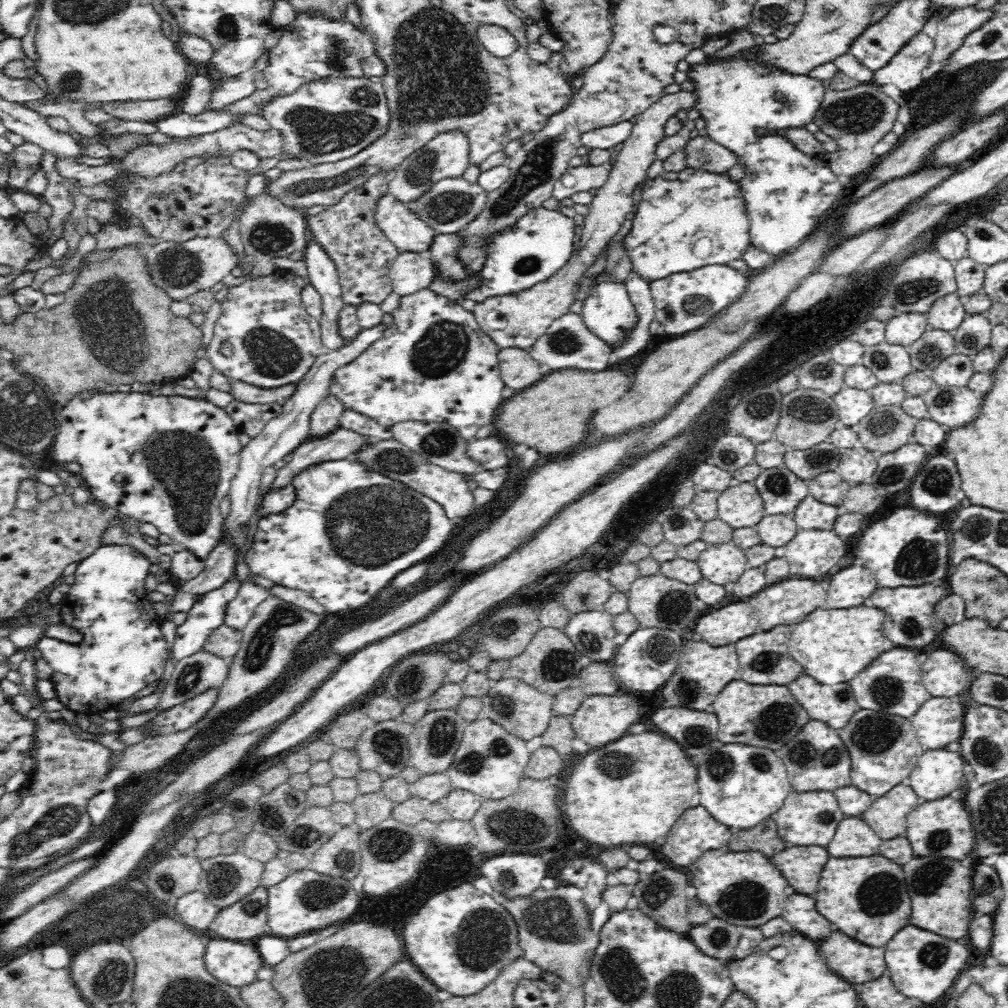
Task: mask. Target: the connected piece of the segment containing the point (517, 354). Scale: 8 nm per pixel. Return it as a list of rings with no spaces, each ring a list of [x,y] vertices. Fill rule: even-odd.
[[[501,348],[497,359],[499,378],[508,388],[516,388],[516,390],[528,388],[534,382],[538,382],[542,376],[555,371],[550,370],[546,364],[540,364],[526,350],[519,348]]]

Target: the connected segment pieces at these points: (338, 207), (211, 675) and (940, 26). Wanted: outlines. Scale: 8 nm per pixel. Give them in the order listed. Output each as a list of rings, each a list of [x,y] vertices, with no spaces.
[[[395,169],[377,170],[363,183],[347,190],[335,203],[325,205],[318,214],[306,215],[309,240],[325,250],[339,273],[344,304],[380,304],[393,291],[389,269],[400,250],[376,224],[375,214],[380,198],[390,192],[388,182],[394,172]]]
[[[203,649],[196,652],[196,654],[191,654],[174,663],[174,671],[171,673],[171,677],[167,681],[166,686],[164,686],[162,696],[160,696],[160,700],[158,700],[156,706],[151,710],[142,711],[130,717],[119,718],[121,729],[115,730],[114,734],[120,734],[120,732],[130,727],[143,725],[149,720],[152,720],[155,716],[158,716],[158,714],[162,714],[162,712],[170,710],[170,708],[174,708],[174,706],[196,698],[198,694],[204,694],[204,692],[208,692],[208,690],[219,689],[221,684],[224,684],[229,673],[228,658],[222,658],[217,654]]]
[[[991,4],[988,8],[966,6],[957,8],[945,15],[936,14],[924,24],[922,30],[935,42],[930,64],[942,64],[954,50],[958,50],[963,40],[984,22],[996,17],[997,10]]]

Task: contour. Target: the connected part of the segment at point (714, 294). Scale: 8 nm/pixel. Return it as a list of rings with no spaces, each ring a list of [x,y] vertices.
[[[728,265],[701,266],[690,272],[670,274],[660,281],[649,283],[655,308],[655,320],[664,326],[666,334],[684,334],[694,328],[709,326],[716,314],[734,304],[746,292],[749,273],[736,270]]]

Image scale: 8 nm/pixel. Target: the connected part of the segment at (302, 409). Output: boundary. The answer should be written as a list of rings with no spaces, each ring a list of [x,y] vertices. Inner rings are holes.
[[[382,322],[379,325],[369,329],[361,329],[361,331],[349,340],[349,342],[334,351],[327,351],[321,354],[311,366],[311,369],[295,383],[295,389],[284,405],[284,410],[280,416],[270,420],[265,424],[265,427],[259,432],[256,438],[248,441],[246,446],[242,447],[240,452],[240,462],[237,474],[232,480],[229,491],[231,502],[231,510],[229,516],[225,519],[225,534],[224,537],[234,543],[236,547],[245,549],[249,542],[248,537],[242,531],[242,524],[253,523],[252,519],[256,516],[258,505],[260,504],[259,496],[261,494],[261,481],[264,468],[274,465],[282,460],[287,454],[291,454],[303,442],[310,438],[310,418],[316,405],[330,393],[330,384],[332,376],[338,368],[346,366],[349,362],[356,360],[358,356],[364,352],[373,342],[376,342],[384,330],[386,323]]]

